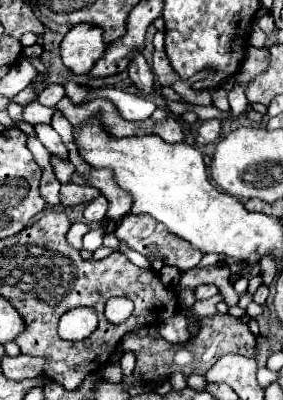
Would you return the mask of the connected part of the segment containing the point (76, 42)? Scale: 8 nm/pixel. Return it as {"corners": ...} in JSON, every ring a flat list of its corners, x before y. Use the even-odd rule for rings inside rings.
{"corners":[[88,23,74,25,60,43,62,63,74,73,84,75,90,71,96,59,102,57,106,43,102,41,100,29]]}

